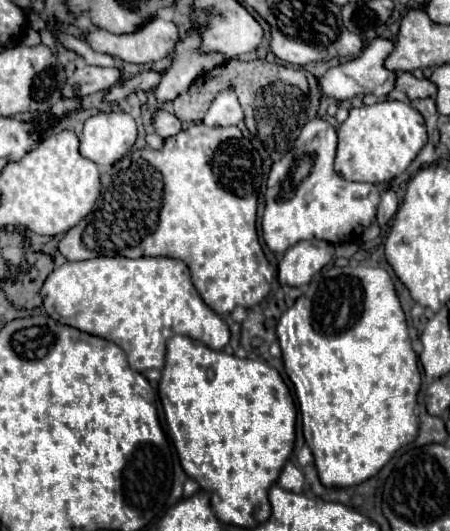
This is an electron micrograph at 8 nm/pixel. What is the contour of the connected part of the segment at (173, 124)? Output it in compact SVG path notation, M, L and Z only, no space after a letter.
M158 109L154 113L154 119L152 119L154 127L156 127L156 133L160 137L172 137L172 135L178 135L182 131L182 123L176 119L176 115L164 111L164 109Z

